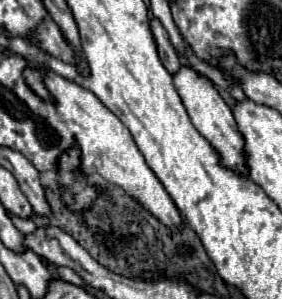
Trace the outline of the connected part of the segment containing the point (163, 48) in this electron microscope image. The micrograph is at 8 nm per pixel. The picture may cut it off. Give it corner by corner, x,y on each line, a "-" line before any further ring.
151,20
151,30
153,30
153,36
155,36
159,58
161,58
163,66
167,68
169,74
177,74
179,68
181,68
181,62
179,62
179,56
177,56
177,50
169,42
169,36
167,36
165,28
161,26
159,20

